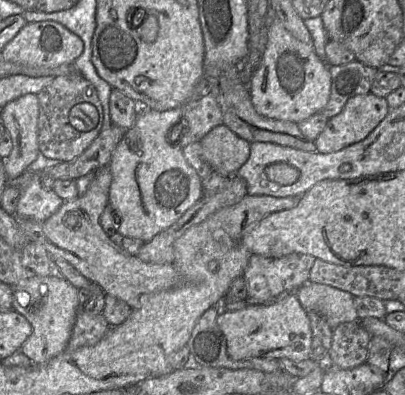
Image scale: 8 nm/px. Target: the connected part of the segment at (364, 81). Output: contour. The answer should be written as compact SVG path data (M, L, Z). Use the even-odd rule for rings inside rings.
M358 60L328 67L331 76L330 97L320 112L330 119L342 111L350 98L370 92L379 70Z

